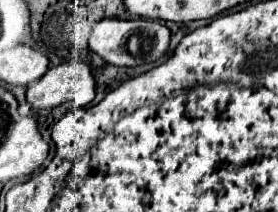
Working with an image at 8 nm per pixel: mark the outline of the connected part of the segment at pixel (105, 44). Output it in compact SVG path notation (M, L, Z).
M103 17L93 23L89 49L101 55L107 63L117 67L137 67L143 63L159 61L169 47L169 29L151 19L117 19L117 17Z

